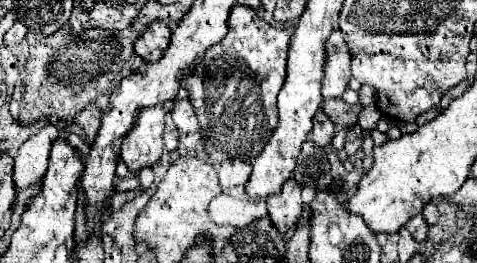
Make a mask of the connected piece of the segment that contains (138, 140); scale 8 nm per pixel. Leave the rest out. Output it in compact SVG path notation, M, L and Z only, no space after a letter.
M164 106L142 108L138 112L134 128L126 134L120 148L120 156L132 172L138 172L146 166L154 166L160 160L164 152L164 118Z

